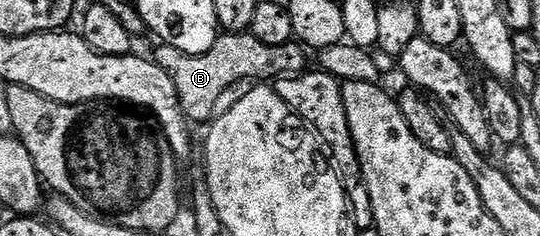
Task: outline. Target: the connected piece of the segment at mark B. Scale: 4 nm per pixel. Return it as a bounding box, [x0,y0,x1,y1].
[151,32,307,123]

